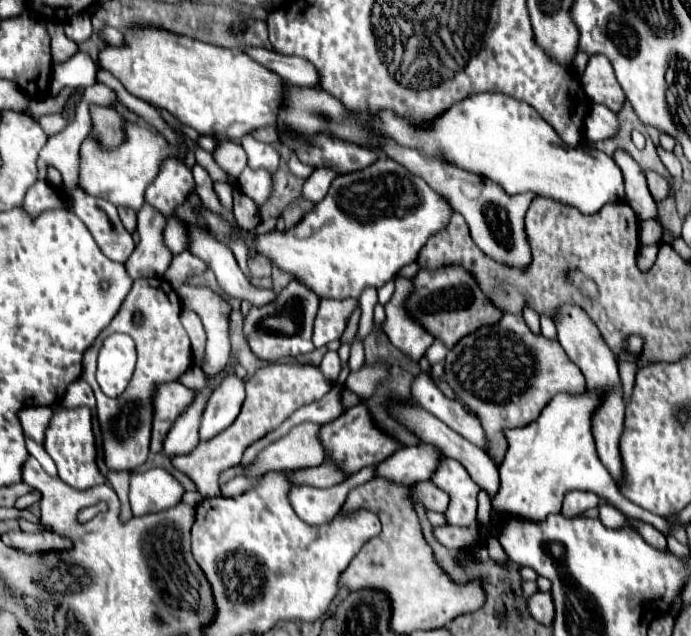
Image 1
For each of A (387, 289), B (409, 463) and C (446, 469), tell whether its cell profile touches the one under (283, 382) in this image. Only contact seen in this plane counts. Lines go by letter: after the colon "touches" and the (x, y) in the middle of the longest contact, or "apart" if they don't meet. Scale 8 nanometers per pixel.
A: apart
B: apart
C: apart

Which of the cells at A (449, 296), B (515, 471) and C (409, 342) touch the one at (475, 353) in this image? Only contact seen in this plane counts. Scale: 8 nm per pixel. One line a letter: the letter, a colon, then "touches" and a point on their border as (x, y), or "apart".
A: touches (474, 330)
B: touches (534, 420)
C: apart

